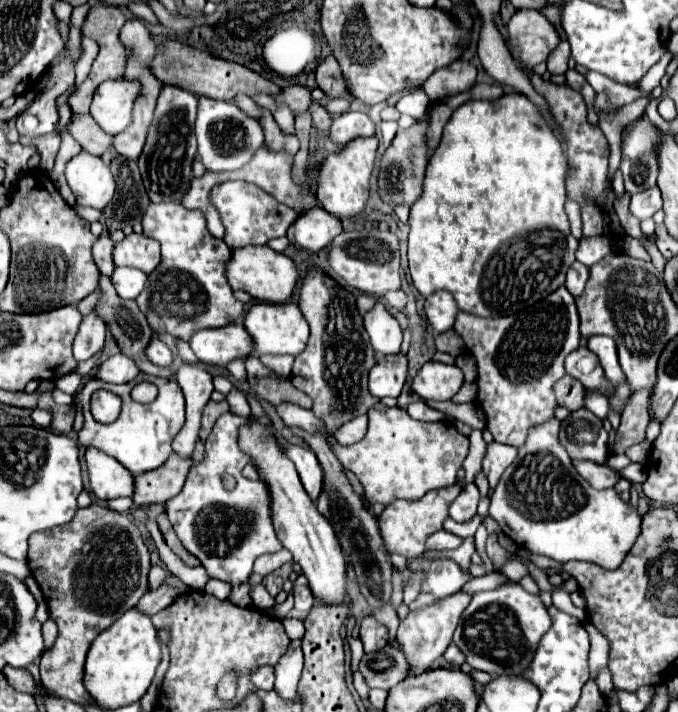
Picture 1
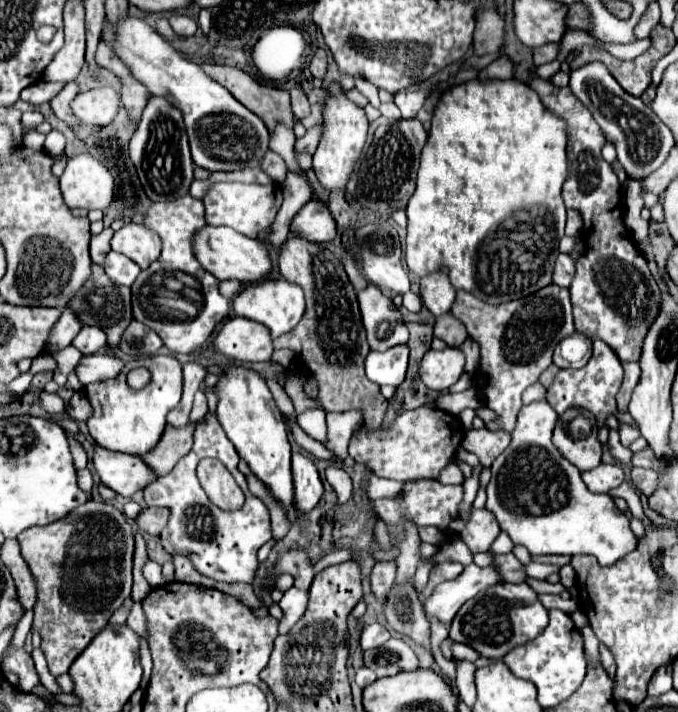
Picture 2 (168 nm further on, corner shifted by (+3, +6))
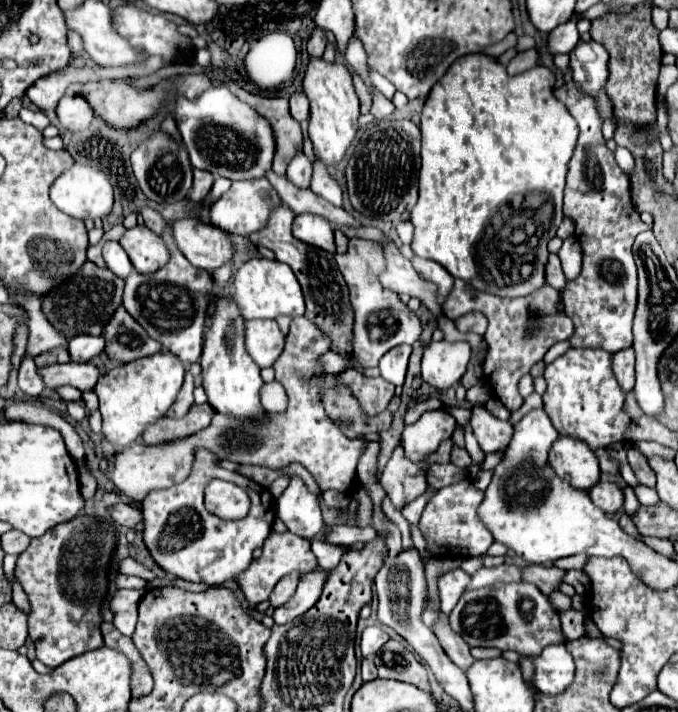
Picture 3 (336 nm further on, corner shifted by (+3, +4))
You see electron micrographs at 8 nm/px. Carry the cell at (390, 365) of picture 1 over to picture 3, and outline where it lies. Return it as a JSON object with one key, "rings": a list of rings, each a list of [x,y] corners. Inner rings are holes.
{"rings":[[[410,346],[392,348],[392,352],[388,352],[384,358],[380,358],[380,364],[378,364],[380,376],[384,380],[392,382],[394,386],[402,386],[404,384],[404,376],[406,376],[406,366],[408,366],[410,352],[412,352]]]}

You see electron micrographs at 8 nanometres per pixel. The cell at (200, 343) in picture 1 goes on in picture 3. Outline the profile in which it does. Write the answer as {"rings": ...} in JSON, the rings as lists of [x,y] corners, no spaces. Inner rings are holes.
{"rings":[[[248,320],[246,322],[246,348],[260,368],[274,366],[284,350],[284,334],[276,320]]]}

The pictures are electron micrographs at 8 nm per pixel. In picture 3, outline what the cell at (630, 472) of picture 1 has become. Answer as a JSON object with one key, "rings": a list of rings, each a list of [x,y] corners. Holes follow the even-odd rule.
{"rings":[[[640,484],[640,486],[634,488],[634,492],[636,492],[636,496],[638,496],[638,500],[640,500],[642,506],[656,506],[660,502],[660,498],[658,498],[658,494],[656,494],[654,488],[646,488],[646,486]]]}

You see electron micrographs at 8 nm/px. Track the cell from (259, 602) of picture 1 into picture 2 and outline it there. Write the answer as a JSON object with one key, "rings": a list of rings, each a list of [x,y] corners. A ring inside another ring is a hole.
{"rings":[[[208,412],[206,418],[202,418],[202,422],[196,424],[192,450],[174,466],[170,474],[158,478],[156,482],[144,488],[144,500],[148,506],[162,506],[170,510],[168,526],[160,534],[160,540],[170,554],[190,556],[196,570],[212,580],[230,582],[230,584],[234,582],[252,584],[258,570],[256,552],[262,544],[272,540],[272,530],[270,530],[268,508],[258,496],[250,494],[246,478],[238,470],[238,462],[240,458],[234,450],[234,444],[224,434],[216,414]],[[202,458],[218,458],[232,472],[232,476],[236,478],[238,486],[242,486],[242,492],[246,496],[242,510],[226,512],[210,502],[210,498],[204,494],[196,478],[196,466]]]}

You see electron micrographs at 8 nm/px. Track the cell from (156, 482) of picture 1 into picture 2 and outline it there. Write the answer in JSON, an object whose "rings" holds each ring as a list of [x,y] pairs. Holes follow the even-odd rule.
{"rings":[[[188,424],[184,428],[172,428],[166,426],[158,446],[142,456],[142,460],[148,464],[148,468],[154,472],[156,478],[162,474],[168,474],[176,462],[192,450],[192,434],[194,434],[196,424]]]}

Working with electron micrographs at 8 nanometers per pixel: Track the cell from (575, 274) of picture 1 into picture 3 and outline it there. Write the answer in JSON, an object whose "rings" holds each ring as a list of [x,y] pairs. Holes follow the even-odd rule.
{"rings":[[[550,254],[548,256],[548,264],[546,264],[546,282],[556,288],[556,290],[562,290],[564,284],[566,284],[566,278],[562,274],[562,268],[560,268],[560,258],[556,254]]]}

